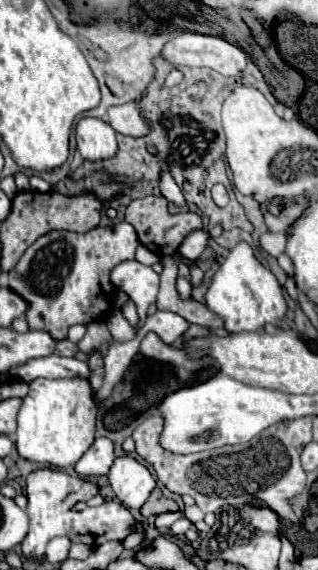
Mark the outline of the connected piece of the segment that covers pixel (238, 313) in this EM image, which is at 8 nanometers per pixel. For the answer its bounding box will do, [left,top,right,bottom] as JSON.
[205,242,287,332]

